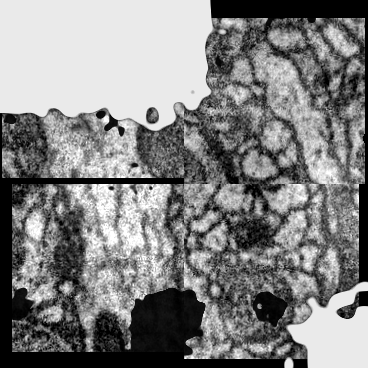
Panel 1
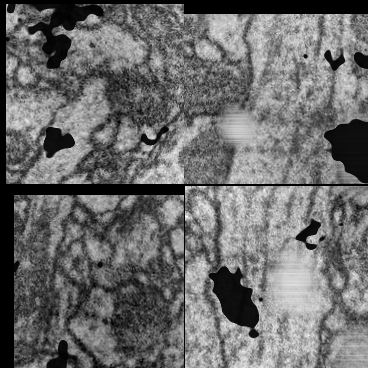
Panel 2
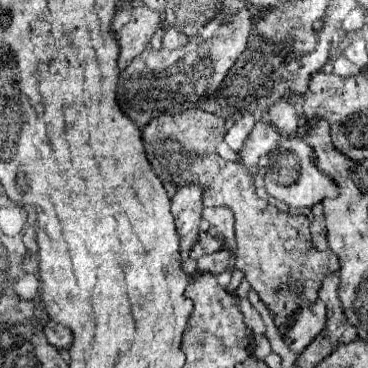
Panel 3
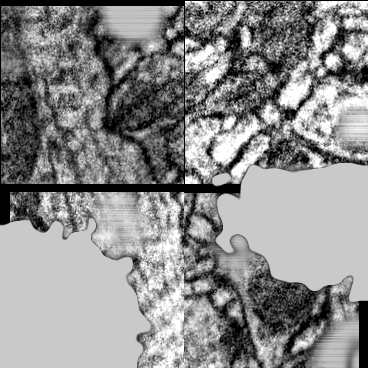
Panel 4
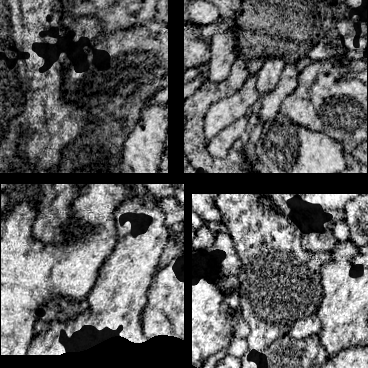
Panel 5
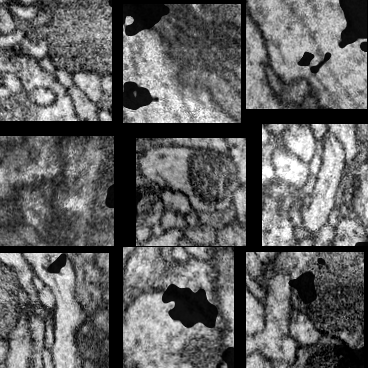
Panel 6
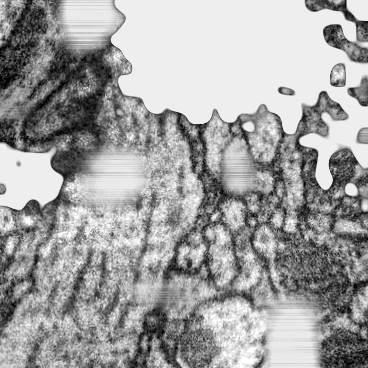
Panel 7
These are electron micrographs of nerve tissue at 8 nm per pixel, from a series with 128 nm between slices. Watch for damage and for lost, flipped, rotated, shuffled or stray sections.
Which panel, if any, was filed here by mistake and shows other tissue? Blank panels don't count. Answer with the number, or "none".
none

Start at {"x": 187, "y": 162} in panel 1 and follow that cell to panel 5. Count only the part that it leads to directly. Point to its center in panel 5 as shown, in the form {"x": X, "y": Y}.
{"x": 276, "y": 291}

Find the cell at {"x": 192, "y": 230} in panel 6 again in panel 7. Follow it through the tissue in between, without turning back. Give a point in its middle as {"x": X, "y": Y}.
{"x": 320, "y": 223}

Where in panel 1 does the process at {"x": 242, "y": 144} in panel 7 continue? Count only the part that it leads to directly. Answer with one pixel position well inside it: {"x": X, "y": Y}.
{"x": 258, "y": 166}

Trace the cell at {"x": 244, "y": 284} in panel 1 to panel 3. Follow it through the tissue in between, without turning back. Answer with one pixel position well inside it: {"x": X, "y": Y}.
{"x": 307, "y": 324}

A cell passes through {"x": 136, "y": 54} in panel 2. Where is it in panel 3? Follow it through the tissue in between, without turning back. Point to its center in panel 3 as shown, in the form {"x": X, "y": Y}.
{"x": 294, "y": 21}

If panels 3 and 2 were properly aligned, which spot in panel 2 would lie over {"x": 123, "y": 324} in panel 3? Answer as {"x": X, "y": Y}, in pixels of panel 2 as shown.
{"x": 267, "y": 317}

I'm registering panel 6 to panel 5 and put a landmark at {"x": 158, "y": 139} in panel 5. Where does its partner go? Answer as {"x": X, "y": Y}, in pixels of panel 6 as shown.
{"x": 336, "y": 152}

